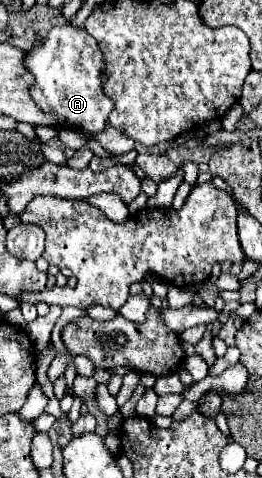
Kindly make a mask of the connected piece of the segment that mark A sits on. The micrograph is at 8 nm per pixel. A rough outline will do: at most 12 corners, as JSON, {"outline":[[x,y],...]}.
{"outline":[[73,22],[25,54],[45,114],[89,134],[113,100],[105,58]]}

